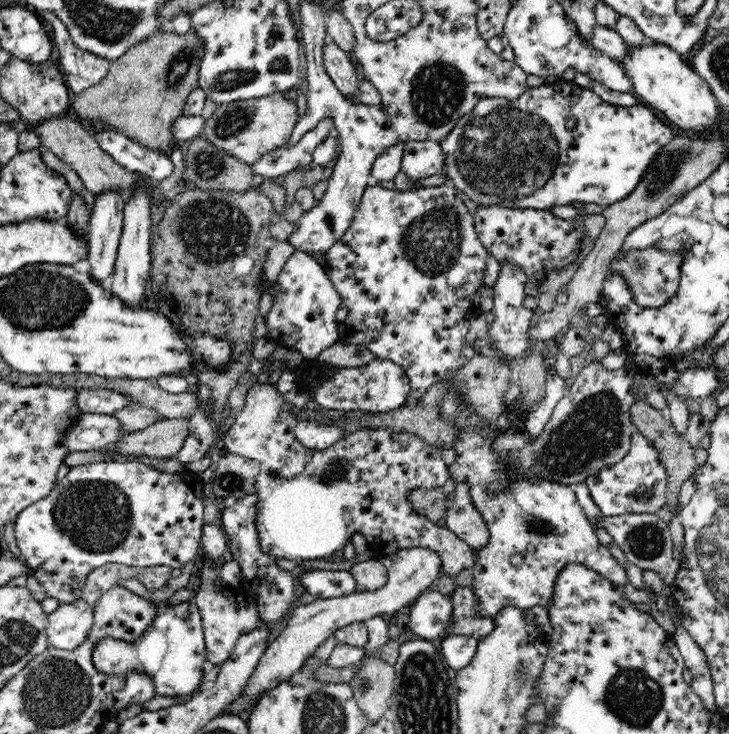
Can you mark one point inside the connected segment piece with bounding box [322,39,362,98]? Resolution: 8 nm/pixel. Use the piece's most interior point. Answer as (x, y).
(343, 70)

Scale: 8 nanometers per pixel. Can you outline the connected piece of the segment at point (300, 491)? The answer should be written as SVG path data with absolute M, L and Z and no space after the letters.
M256 384L254 388L248 390L244 406L241 411L236 414L236 418L230 428L224 433L223 442L228 452L234 453L240 456L245 456L249 459L256 459L260 463L261 471L257 476L255 487L258 502L256 504L256 527L258 530L258 541L260 541L260 549L268 555L275 556L277 558L287 558L288 560L318 560L319 558L327 559L336 551L343 550L344 546L351 542L352 536L356 532L360 532L366 540L366 544L370 551L376 556L389 555L392 552L396 552L404 548L416 548L418 546L422 548L429 548L438 554L443 567L443 572L450 576L456 576L462 569L470 568L474 566L477 559L477 550L468 546L459 536L452 533L447 529L440 529L436 523L420 513L417 513L412 509L412 503L408 501L408 496L415 491L431 491L438 486L444 486L446 480L449 477L449 466L444 463L442 459L442 453L440 449L428 445L426 441L420 437L412 435L412 433L406 432L392 432L392 429L388 427L378 427L377 429L358 429L351 432L349 435L337 440L324 450L317 451L311 448L306 448L302 445L298 439L294 430L296 428L298 418L301 418L301 413L294 412L294 406L288 402L284 403L280 393L275 386L268 386L265 384Z

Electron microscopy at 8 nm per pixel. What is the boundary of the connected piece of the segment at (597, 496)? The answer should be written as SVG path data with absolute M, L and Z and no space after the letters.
M640 432L631 436L631 447L628 454L619 463L604 467L596 474L585 478L591 497L604 516L624 514L656 514L664 504L667 505L666 468L660 461L660 455L654 445Z

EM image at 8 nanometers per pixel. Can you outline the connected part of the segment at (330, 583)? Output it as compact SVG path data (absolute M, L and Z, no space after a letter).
M311 569L298 577L302 590L318 599L348 596L357 591L356 579L348 571Z

